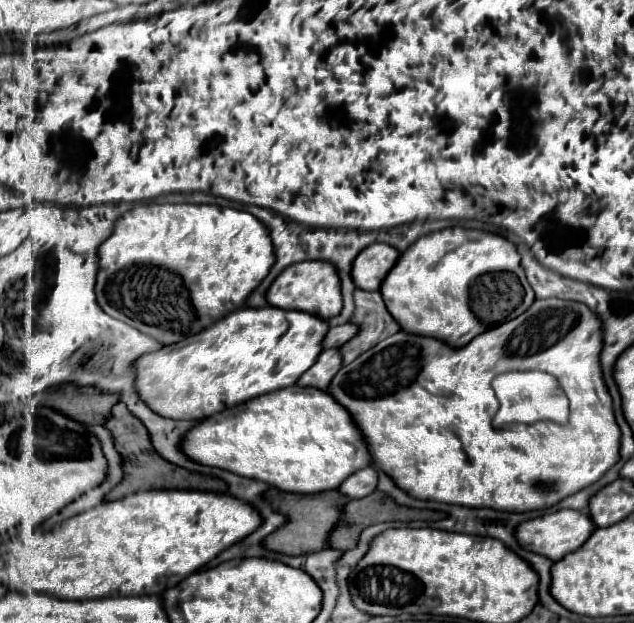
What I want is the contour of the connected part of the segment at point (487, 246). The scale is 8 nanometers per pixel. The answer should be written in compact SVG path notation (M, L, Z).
M461 227L417 239L385 277L381 295L403 331L439 339L449 347L465 347L479 333L525 313L535 301L515 245L487 231Z

